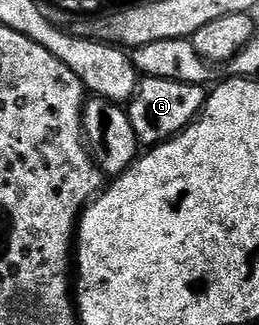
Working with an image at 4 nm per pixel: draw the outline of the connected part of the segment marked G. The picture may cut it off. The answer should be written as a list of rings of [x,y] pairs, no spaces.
[[[140,77],[135,95],[125,106],[140,147],[154,148],[169,141],[170,138],[175,138],[202,114],[207,96],[208,91],[197,84],[189,84],[181,80]]]

